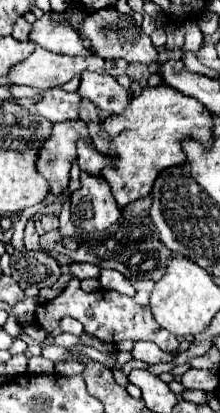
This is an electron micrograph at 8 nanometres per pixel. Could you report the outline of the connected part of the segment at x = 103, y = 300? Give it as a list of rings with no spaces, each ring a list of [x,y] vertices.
[[[72,278],[58,298],[38,306],[36,320],[50,334],[50,332],[54,332],[58,328],[58,324],[60,324],[60,320],[64,316],[72,316],[72,318],[82,322],[82,326],[86,328],[86,334],[90,334],[90,336],[94,336],[94,338],[98,338],[102,342],[118,344],[118,342],[124,342],[124,340],[134,340],[134,342],[138,342],[138,340],[152,340],[164,352],[174,352],[178,348],[176,336],[166,332],[164,328],[160,328],[158,322],[154,320],[152,312],[150,312],[148,296],[150,296],[150,290],[152,290],[154,282],[152,280],[134,280],[132,284],[136,288],[134,296],[126,296],[126,294],[120,294],[116,290],[84,292],[80,288],[78,278]]]

